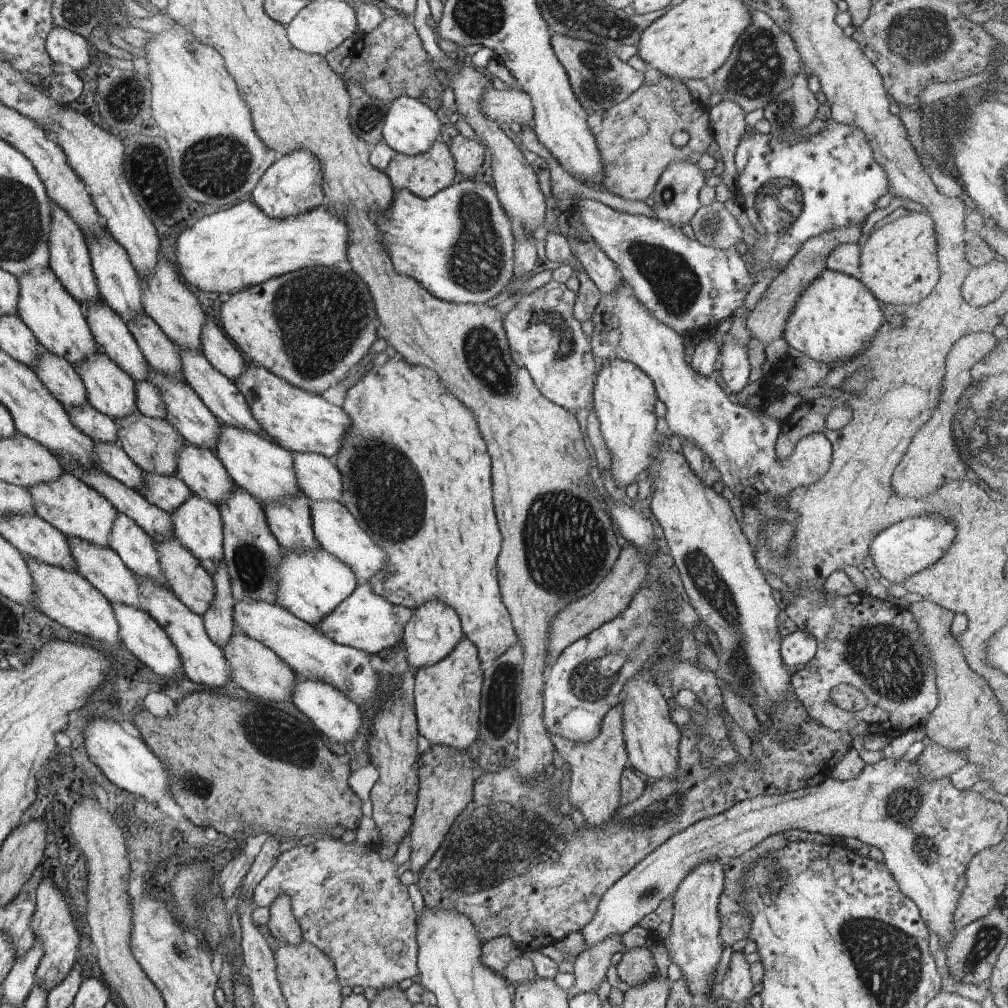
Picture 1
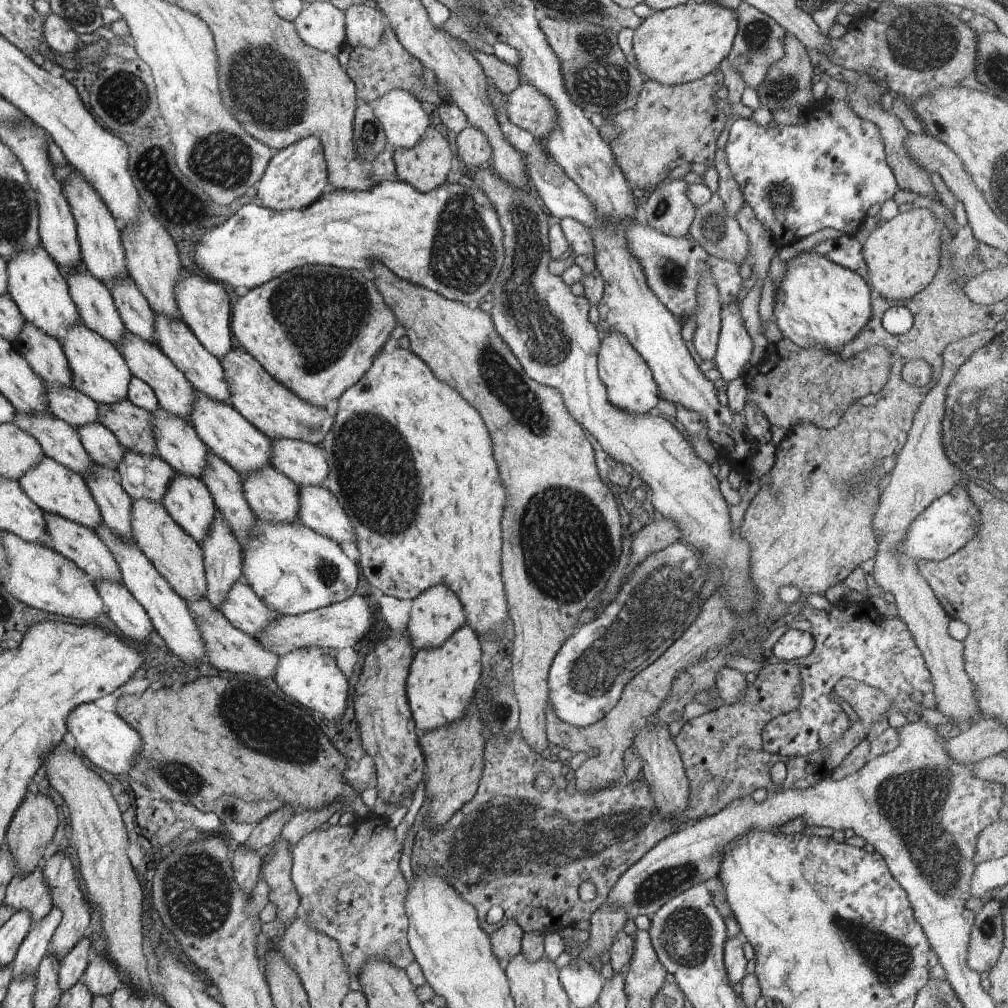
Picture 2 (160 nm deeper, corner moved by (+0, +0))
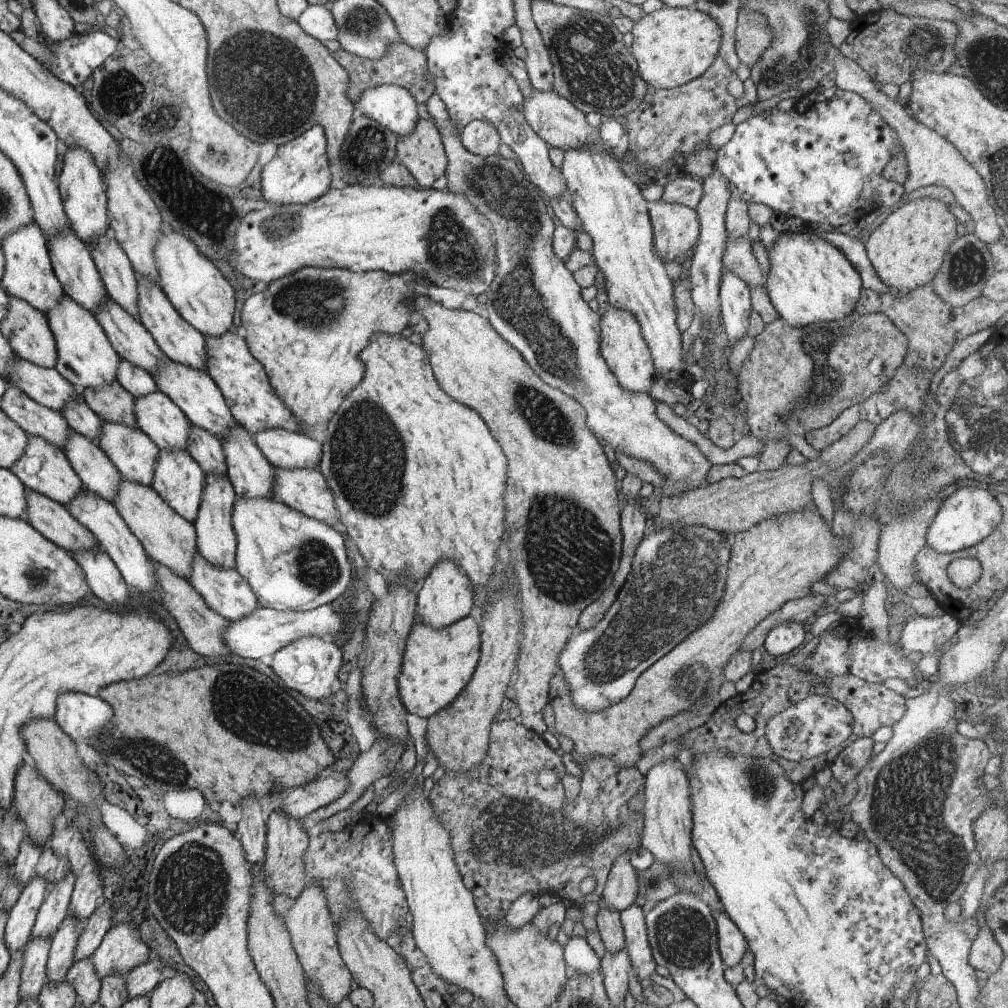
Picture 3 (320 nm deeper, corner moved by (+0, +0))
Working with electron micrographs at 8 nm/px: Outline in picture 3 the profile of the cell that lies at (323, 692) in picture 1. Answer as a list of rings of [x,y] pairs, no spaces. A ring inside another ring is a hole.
[[[302,637],[294,639],[288,646],[277,650],[272,655],[272,670],[276,676],[292,690],[302,692],[314,700],[328,698],[332,694],[332,684],[338,678],[338,670],[342,666],[342,652],[332,640],[326,641],[320,637]]]

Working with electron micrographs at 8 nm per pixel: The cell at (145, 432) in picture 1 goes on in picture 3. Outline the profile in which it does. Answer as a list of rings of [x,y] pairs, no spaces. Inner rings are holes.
[[[118,380],[97,389],[84,389],[81,394],[87,405],[102,421],[112,421],[136,427],[136,398]]]

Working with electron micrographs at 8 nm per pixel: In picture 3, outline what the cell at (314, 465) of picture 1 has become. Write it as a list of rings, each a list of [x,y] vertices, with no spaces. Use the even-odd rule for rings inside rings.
[[[275,428],[268,430],[261,430],[254,435],[256,444],[263,451],[267,459],[274,464],[275,467],[282,467],[285,469],[293,468],[308,468],[314,462],[320,464],[322,456],[321,443],[304,435],[300,431],[287,431],[283,428]]]

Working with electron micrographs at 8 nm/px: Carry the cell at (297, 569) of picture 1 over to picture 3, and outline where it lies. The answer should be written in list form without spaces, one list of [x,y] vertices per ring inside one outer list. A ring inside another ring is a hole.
[[[273,497],[238,498],[231,517],[237,540],[235,568],[254,588],[260,606],[281,611],[309,611],[330,605],[346,592],[353,576],[344,540],[332,525],[317,521]]]

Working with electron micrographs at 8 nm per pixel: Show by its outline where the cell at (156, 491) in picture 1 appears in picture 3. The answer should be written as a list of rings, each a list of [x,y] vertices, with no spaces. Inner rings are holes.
[[[102,421],[101,433],[96,443],[118,469],[122,479],[151,486],[159,448],[140,427],[131,427],[127,424],[112,421]]]

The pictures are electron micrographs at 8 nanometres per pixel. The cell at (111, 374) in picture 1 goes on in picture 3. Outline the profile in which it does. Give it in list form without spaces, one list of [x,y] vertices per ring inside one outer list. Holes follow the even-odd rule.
[[[62,295],[47,310],[46,317],[58,343],[59,358],[54,367],[73,387],[82,392],[87,388],[104,387],[117,380],[122,358],[91,311],[68,295]]]

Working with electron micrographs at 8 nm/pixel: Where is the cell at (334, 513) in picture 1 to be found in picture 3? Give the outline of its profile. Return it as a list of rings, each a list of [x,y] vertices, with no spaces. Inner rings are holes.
[[[275,467],[272,497],[329,525],[339,519],[333,492],[318,469]]]

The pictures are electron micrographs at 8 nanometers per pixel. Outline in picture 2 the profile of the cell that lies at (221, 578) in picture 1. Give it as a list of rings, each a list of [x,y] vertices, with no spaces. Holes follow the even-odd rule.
[[[215,510],[210,533],[201,540],[208,600],[219,611],[232,585],[242,577],[242,548],[221,512]]]

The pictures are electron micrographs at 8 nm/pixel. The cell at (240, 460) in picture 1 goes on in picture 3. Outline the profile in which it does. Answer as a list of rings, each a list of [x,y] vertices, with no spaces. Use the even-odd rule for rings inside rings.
[[[164,356],[164,360],[152,378],[155,380],[158,390],[167,394],[172,399],[172,402],[175,402],[184,411],[191,424],[202,427],[204,430],[209,430],[222,442],[223,438],[227,437],[227,432],[230,429],[240,425],[231,414],[231,409],[227,405],[219,385],[207,371],[173,361]]]

